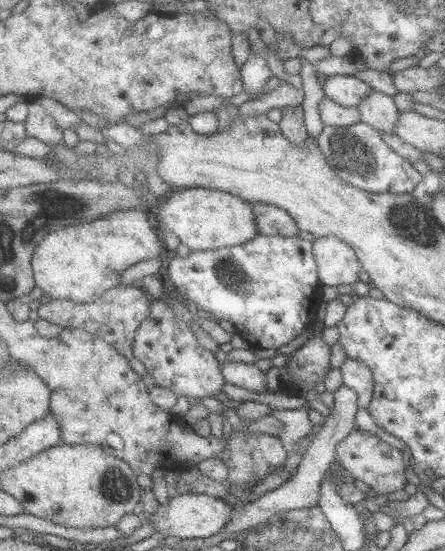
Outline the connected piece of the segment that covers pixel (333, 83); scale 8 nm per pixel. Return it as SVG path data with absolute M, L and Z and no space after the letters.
M350 75L328 76L323 86L326 97L343 107L358 107L358 103L374 90L365 81Z

